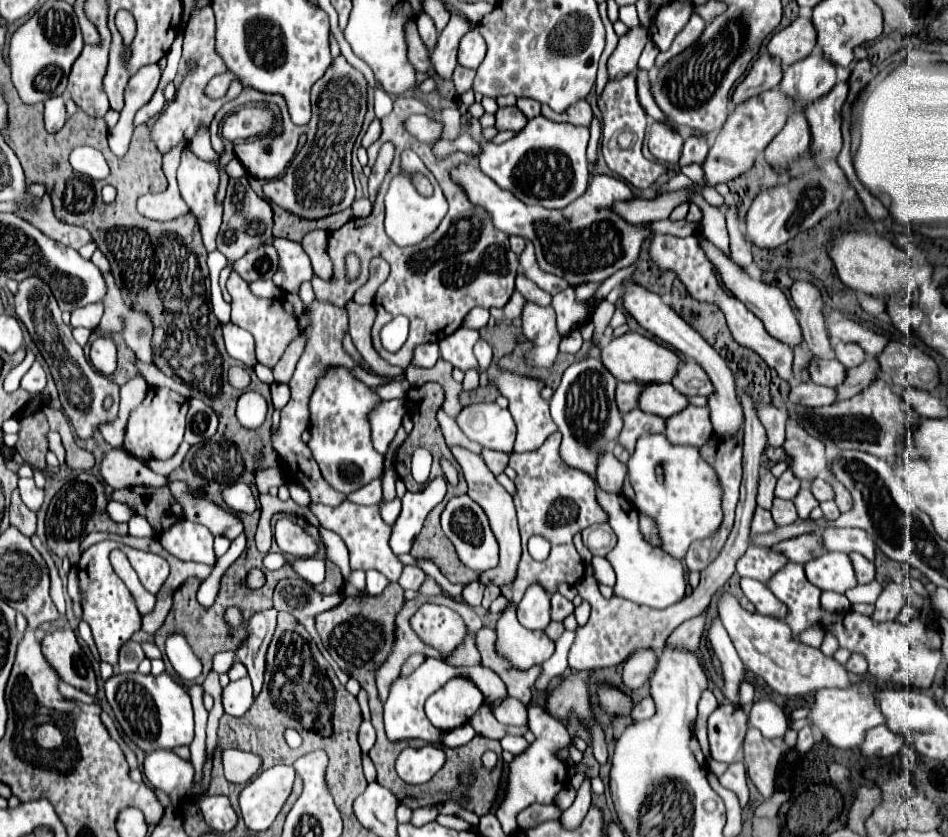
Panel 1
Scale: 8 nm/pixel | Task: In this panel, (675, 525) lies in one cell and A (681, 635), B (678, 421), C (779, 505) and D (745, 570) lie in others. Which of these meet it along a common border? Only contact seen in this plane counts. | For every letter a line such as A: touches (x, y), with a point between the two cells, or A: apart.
A: apart
B: touches (678, 445)
C: apart
D: apart

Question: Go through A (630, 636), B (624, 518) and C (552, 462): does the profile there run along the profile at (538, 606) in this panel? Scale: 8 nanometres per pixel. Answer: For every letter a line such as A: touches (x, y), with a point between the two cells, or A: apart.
A: apart
B: apart
C: touches (533, 584)

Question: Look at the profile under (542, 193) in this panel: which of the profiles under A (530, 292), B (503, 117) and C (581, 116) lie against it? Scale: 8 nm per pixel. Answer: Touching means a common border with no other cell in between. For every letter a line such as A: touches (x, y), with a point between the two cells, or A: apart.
A: apart
B: touches (522, 127)
C: touches (563, 123)

